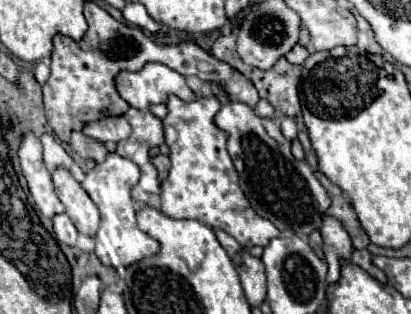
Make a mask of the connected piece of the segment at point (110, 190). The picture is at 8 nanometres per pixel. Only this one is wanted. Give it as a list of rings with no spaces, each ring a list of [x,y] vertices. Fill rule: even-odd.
[[[107,154],[107,158],[99,164],[95,164],[93,170],[87,172],[85,180],[81,182],[83,190],[89,194],[89,198],[97,204],[101,212],[101,226],[95,236],[95,254],[105,266],[129,266],[133,262],[139,262],[141,258],[157,254],[157,240],[149,238],[143,230],[139,230],[135,220],[135,204],[131,200],[131,188],[137,184],[139,170],[137,164],[129,158],[121,158],[119,154]]]

